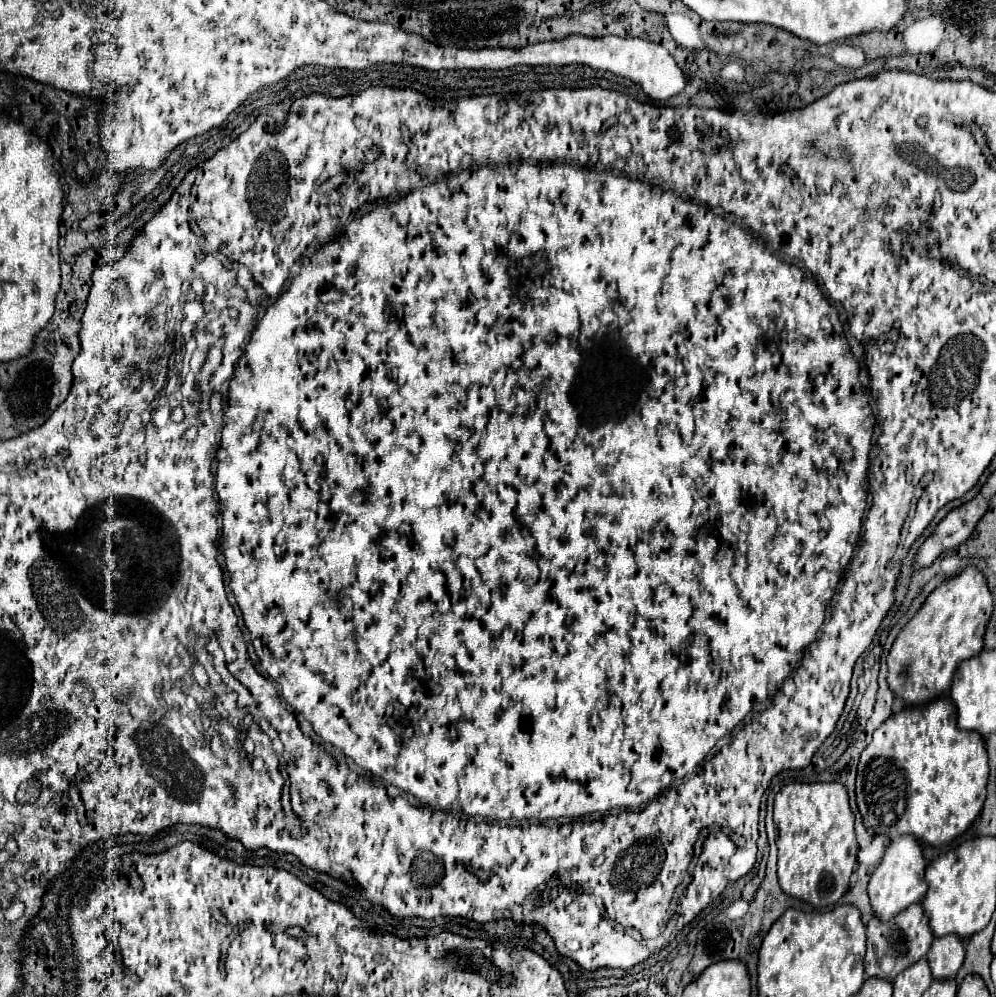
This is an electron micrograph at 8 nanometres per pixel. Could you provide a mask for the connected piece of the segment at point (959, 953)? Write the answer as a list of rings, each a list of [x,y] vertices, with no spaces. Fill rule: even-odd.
[[[959,936],[935,938],[927,952],[927,960],[931,966],[933,978],[937,980],[955,978],[965,960],[965,944]]]

